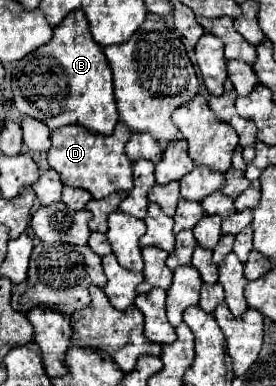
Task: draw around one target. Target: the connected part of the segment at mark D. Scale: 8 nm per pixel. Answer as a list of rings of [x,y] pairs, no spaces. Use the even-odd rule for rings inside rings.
[[[118,123],[110,137],[102,137],[100,133],[86,133],[86,129],[78,129],[78,125],[68,125],[66,129],[58,129],[58,133],[50,133],[52,147],[48,151],[48,165],[58,171],[64,185],[82,187],[94,199],[106,197],[118,191],[130,191],[132,187],[132,161],[126,159],[124,147],[130,139],[130,129]]]

